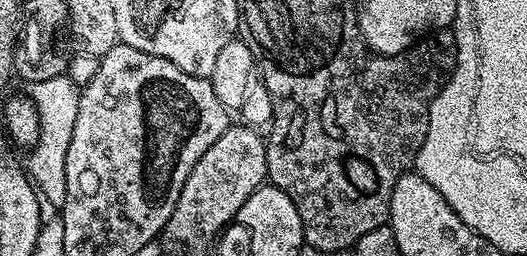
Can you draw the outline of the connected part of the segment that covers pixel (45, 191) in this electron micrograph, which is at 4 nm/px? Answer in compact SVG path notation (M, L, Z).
M66 73L48 81L30 84L27 94L36 105L40 127L38 140L33 147L35 151L31 152L29 159L26 158L25 161L26 172L44 202L59 209L66 200L67 148L71 143L72 130L75 129L76 114L81 100L80 86Z

